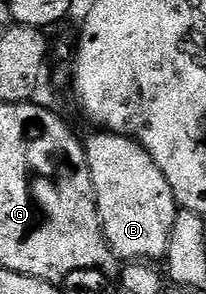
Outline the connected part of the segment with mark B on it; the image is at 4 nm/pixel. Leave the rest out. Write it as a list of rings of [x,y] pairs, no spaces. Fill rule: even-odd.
[[[94,132],[89,139],[85,139],[86,159],[90,165],[90,175],[92,176],[92,184],[94,191],[98,197],[98,215],[102,221],[102,234],[106,237],[106,242],[110,246],[110,250],[114,253],[115,259],[118,260],[162,260],[165,259],[166,249],[170,243],[172,236],[172,224],[176,224],[176,216],[179,212],[179,204],[174,198],[172,188],[168,184],[168,180],[164,180],[164,172],[160,172],[160,168],[156,168],[156,160],[152,160],[152,156],[148,156],[148,152],[144,152],[144,148],[139,142],[134,142],[131,138],[121,138],[118,134],[109,132]]]

